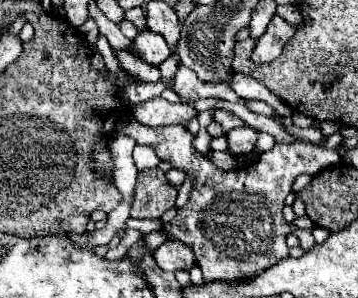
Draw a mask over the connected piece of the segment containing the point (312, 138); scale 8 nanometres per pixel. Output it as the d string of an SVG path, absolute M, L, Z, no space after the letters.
M293 123L291 125L283 125L283 129L295 137L295 139L301 139L301 141L307 141L307 143L321 143L321 141L327 141L327 135L323 135L321 129L315 129L315 127L307 127L307 129L299 129L295 127Z

